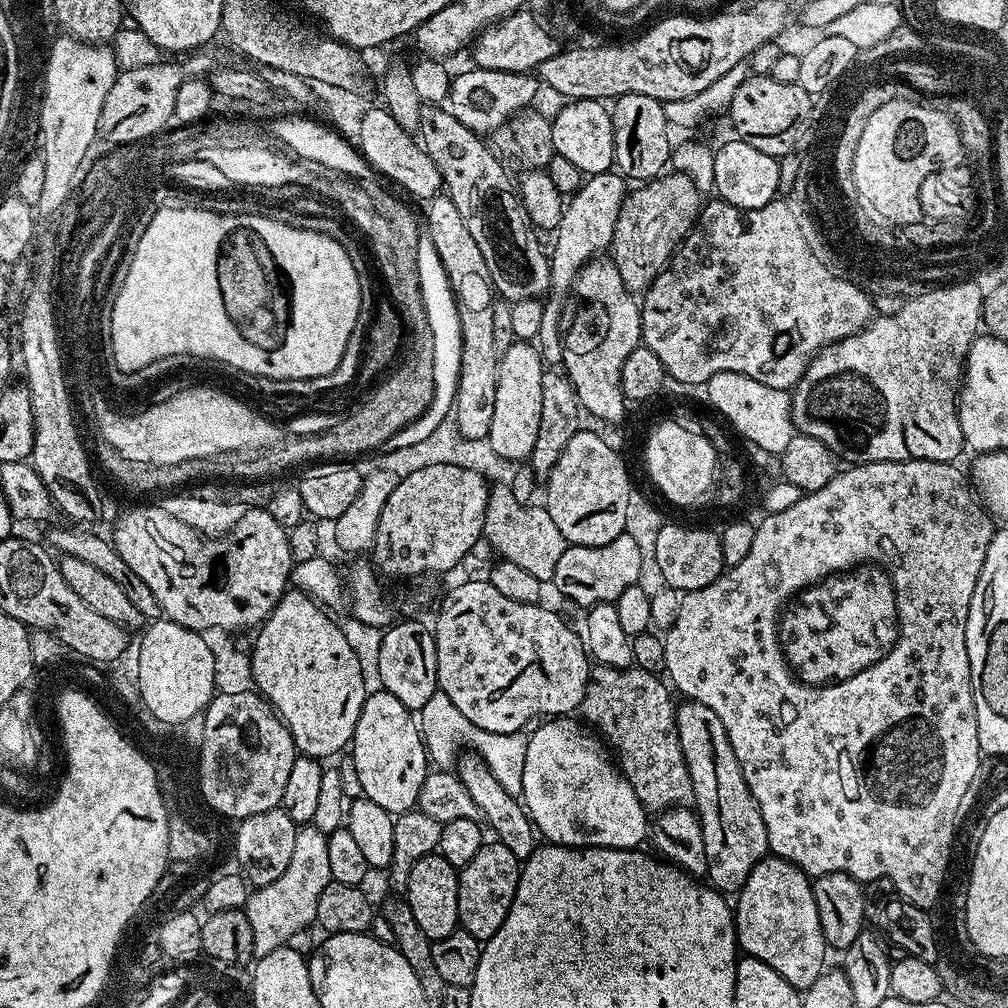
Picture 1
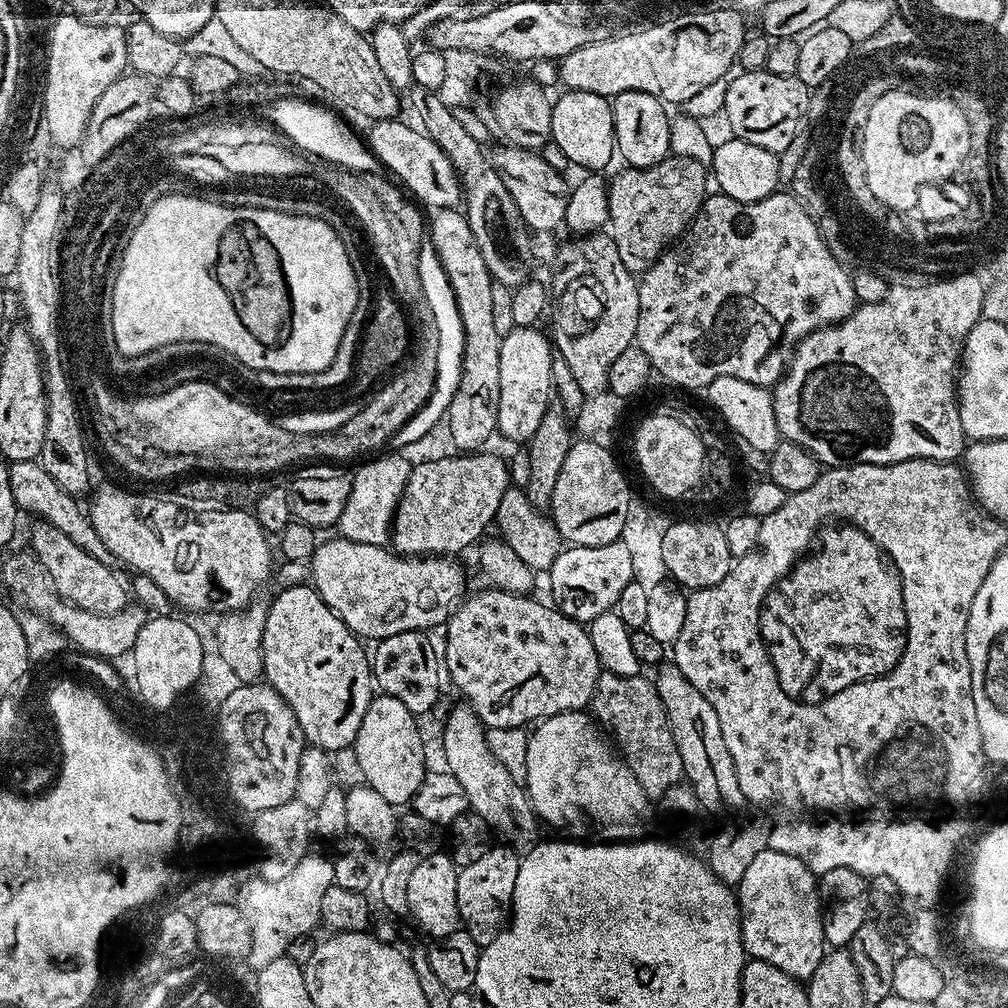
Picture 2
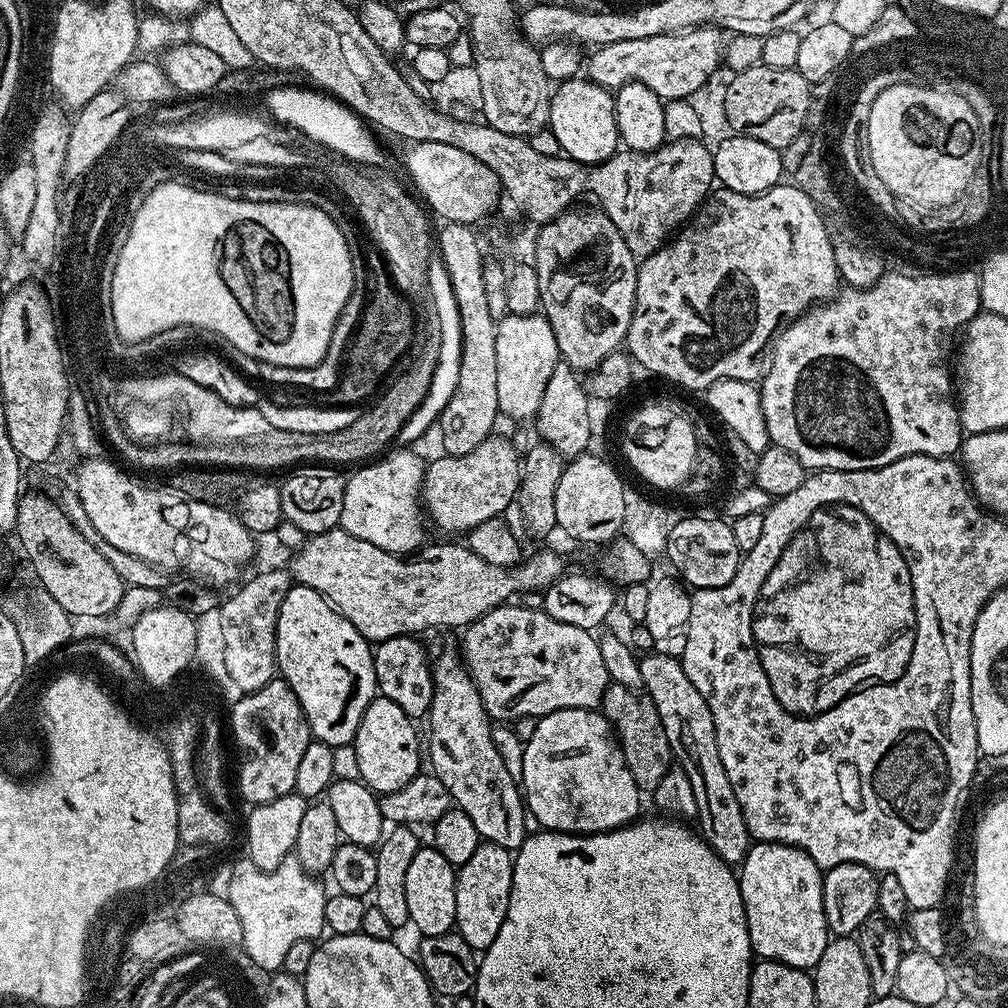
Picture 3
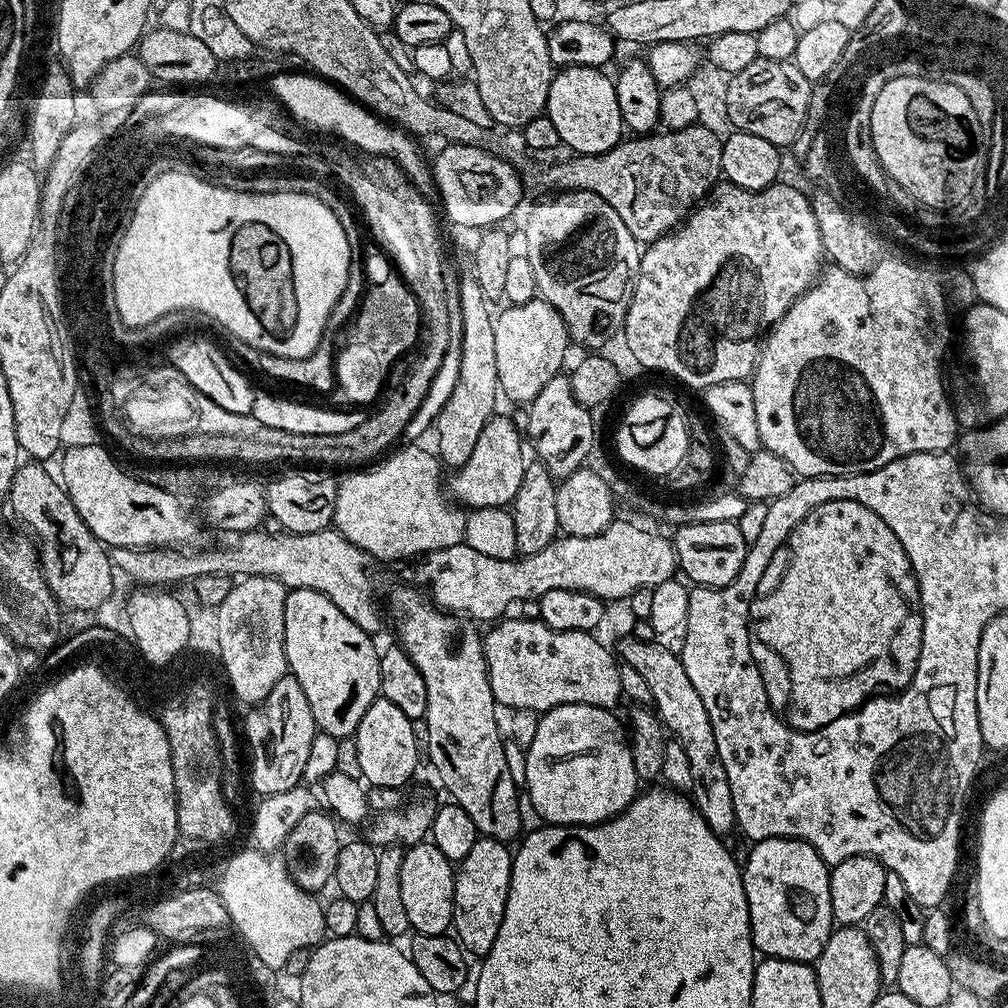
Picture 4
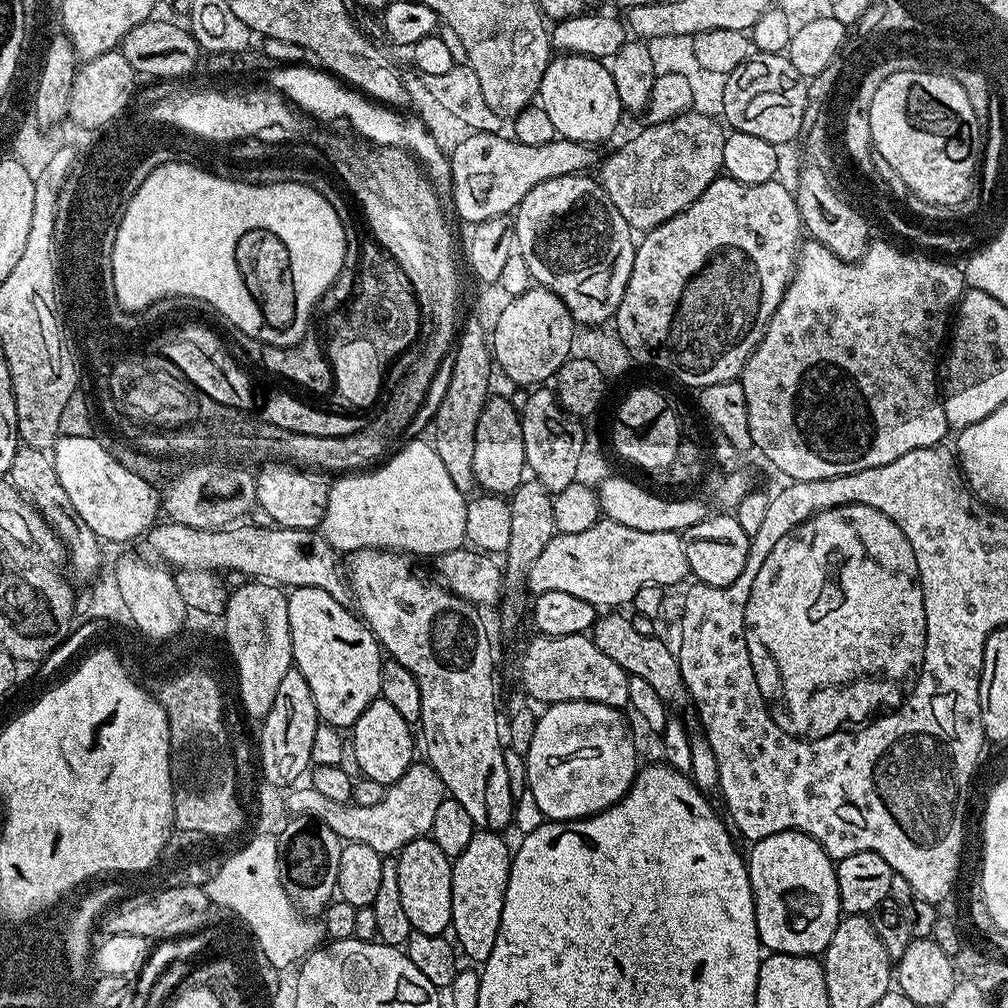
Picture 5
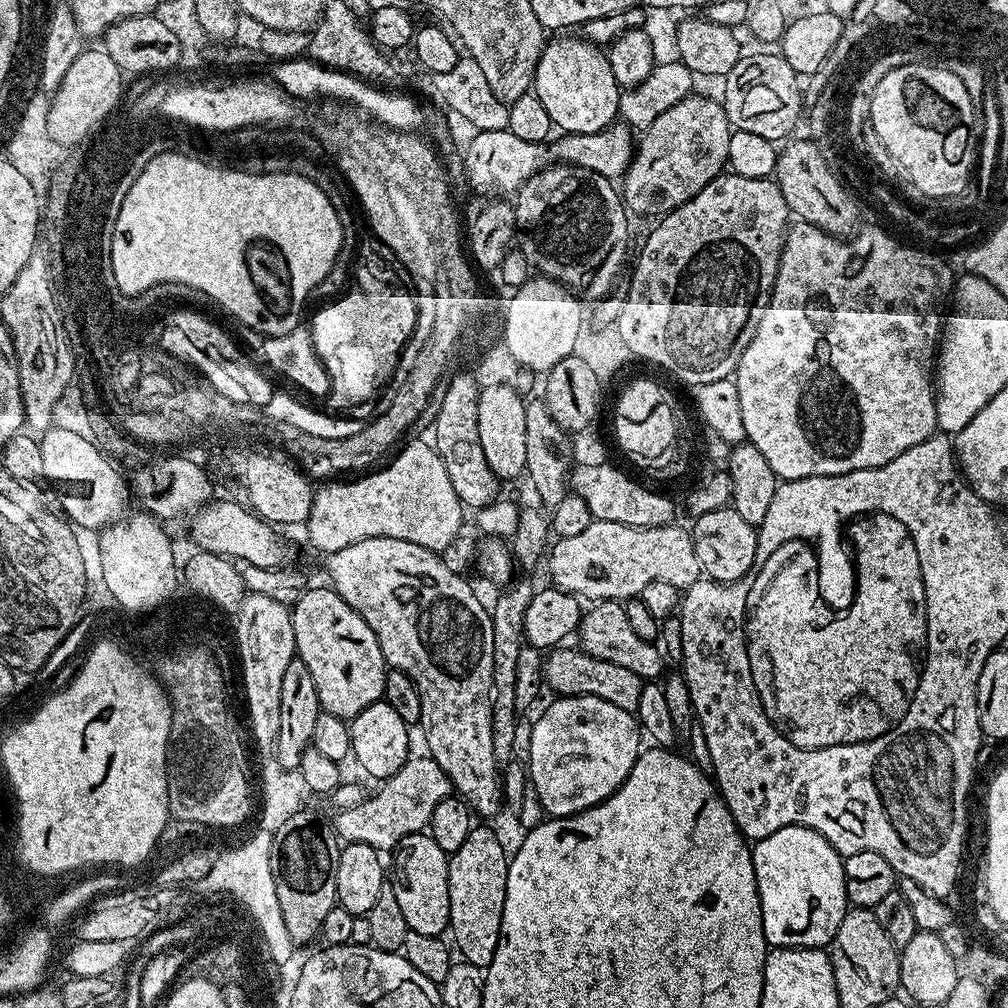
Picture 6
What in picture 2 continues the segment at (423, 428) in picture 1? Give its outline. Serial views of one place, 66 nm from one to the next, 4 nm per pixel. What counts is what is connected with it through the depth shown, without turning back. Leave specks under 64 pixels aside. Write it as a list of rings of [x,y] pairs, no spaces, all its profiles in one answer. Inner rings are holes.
[[[426,238],[421,244],[418,274],[419,281],[422,282],[423,301],[427,302],[430,308],[429,317],[436,322],[438,329],[437,373],[435,374],[434,390],[431,392],[428,403],[420,408],[389,440],[389,447],[394,450],[403,450],[415,439],[422,438],[432,426],[444,418],[443,415],[447,413],[448,406],[453,401],[454,394],[457,393],[458,381],[461,378],[462,354],[465,348],[462,318],[458,312],[453,287],[450,286],[449,279],[446,278],[445,268],[442,266],[430,238]]]

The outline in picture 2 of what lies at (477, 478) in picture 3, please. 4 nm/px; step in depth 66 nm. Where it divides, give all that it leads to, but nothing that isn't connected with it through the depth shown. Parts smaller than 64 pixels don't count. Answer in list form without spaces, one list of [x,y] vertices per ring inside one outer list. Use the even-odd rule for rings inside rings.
[[[488,450],[475,454],[453,454],[438,462],[422,462],[411,465],[408,481],[392,517],[390,544],[401,556],[446,556],[455,557],[455,552],[475,545],[493,527],[498,514],[498,502],[510,487],[508,468]]]

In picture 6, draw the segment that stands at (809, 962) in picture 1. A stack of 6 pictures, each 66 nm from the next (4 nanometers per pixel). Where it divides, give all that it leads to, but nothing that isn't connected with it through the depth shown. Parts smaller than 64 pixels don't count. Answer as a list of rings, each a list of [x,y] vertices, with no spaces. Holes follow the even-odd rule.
[[[797,824],[794,826],[786,826],[782,830],[774,830],[774,834],[755,841],[751,845],[751,849],[756,885],[758,886],[758,898],[760,899],[760,909],[762,910],[762,930],[769,945],[772,948],[824,948],[825,946],[831,945],[832,939],[838,934],[838,926],[842,926],[842,918],[850,907],[848,895],[846,894],[844,861],[840,853],[834,850],[834,846],[830,846],[830,842],[826,842],[826,838],[822,838],[822,834],[818,834],[806,826],[798,826]]]

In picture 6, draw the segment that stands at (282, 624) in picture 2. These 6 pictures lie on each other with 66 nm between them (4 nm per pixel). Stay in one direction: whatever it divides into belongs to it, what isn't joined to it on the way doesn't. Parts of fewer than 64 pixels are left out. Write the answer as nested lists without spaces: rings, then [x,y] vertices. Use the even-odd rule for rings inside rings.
[[[309,587],[291,605],[292,625],[294,626],[294,642],[296,656],[310,670],[310,678],[314,678],[314,686],[318,690],[320,707],[325,712],[341,716],[351,721],[366,706],[377,703],[384,695],[384,674],[386,665],[374,630],[348,603],[331,587]]]

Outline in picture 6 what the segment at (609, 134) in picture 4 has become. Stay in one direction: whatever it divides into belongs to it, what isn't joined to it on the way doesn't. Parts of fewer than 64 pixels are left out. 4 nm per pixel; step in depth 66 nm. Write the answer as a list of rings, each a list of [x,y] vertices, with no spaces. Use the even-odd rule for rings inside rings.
[[[587,38],[579,39],[549,39],[538,58],[534,77],[536,96],[542,106],[546,106],[546,114],[550,114],[553,125],[564,134],[590,134],[607,128],[620,111],[622,89],[614,78],[614,70],[610,70],[605,49]]]

